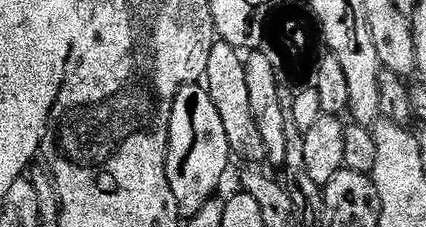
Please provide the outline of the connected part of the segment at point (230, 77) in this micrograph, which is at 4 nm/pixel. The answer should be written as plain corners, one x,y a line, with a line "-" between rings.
217,39
210,50
210,58
206,62
202,80
208,89
218,115
222,118
222,126
226,129
226,142
233,153
241,156
244,162
260,162
265,159
262,146
262,134
258,134
258,122
254,122
254,114
250,110
250,89
246,87
245,57
226,41

